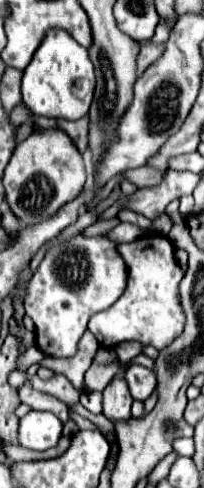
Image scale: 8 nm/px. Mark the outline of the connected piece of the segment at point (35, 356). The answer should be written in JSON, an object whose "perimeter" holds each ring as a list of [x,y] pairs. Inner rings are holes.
{"perimeter":[[[29,347],[27,349],[27,353],[19,359],[19,363],[17,363],[17,369],[27,369],[29,365],[33,365],[33,363],[39,363],[39,361],[43,361],[47,355],[43,355],[41,351],[39,351],[39,347]]]}

